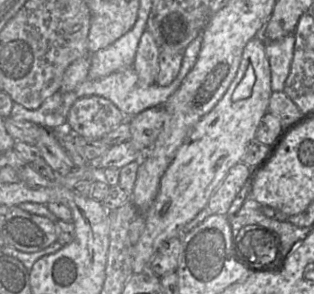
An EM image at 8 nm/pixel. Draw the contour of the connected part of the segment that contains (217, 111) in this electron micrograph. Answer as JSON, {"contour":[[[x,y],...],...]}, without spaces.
{"contour":[[[258,35],[244,47],[237,74],[222,99],[194,126],[162,176],[158,194],[144,214],[145,229],[135,248],[133,274],[150,265],[154,252],[163,241],[186,235],[182,233],[182,227],[208,205],[229,170],[243,161],[247,146],[256,139],[260,120],[268,111],[272,93],[266,41]]]}

